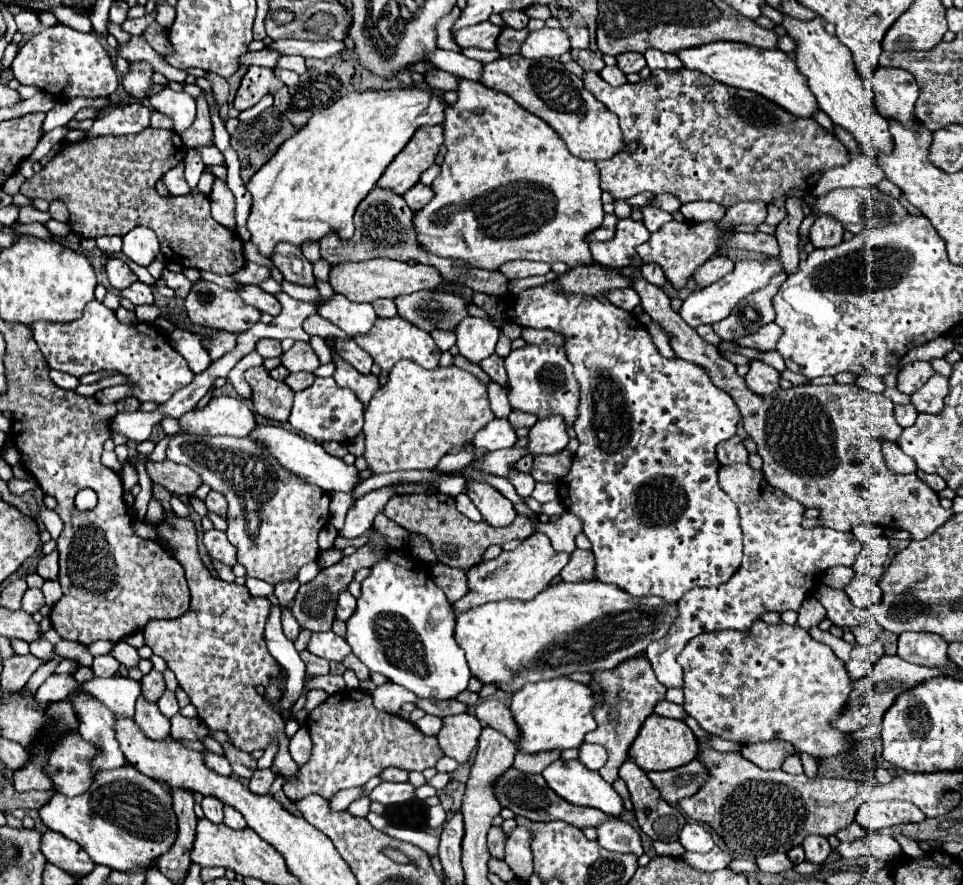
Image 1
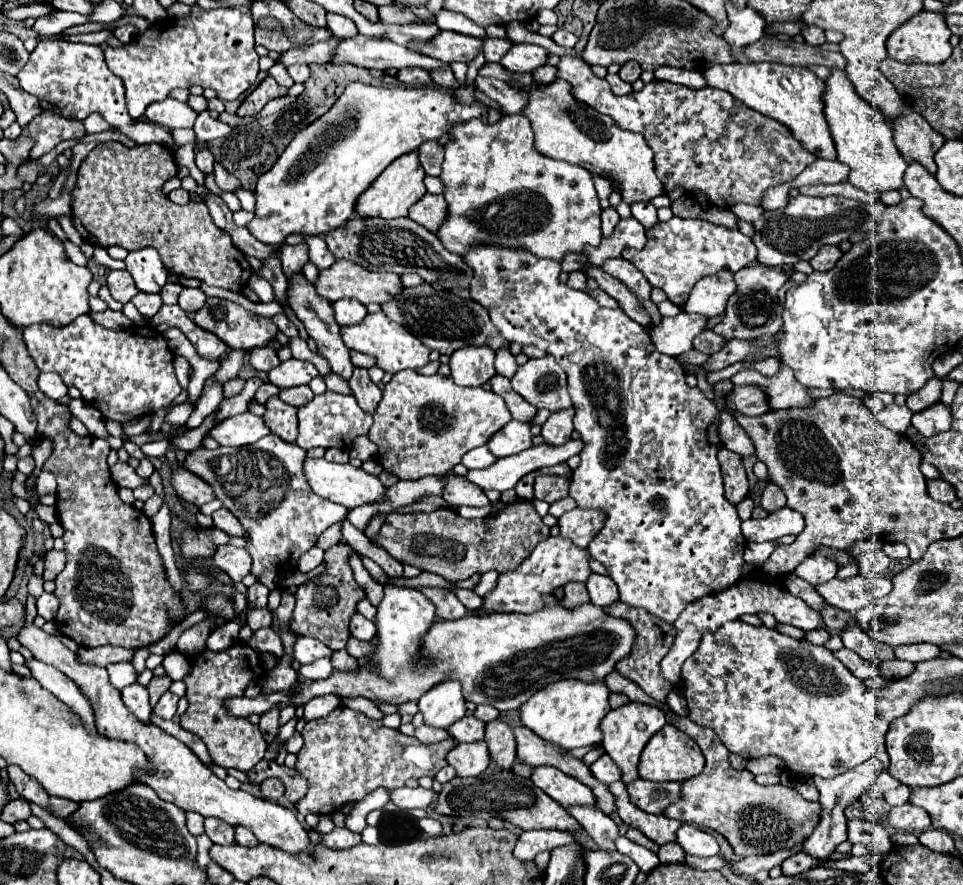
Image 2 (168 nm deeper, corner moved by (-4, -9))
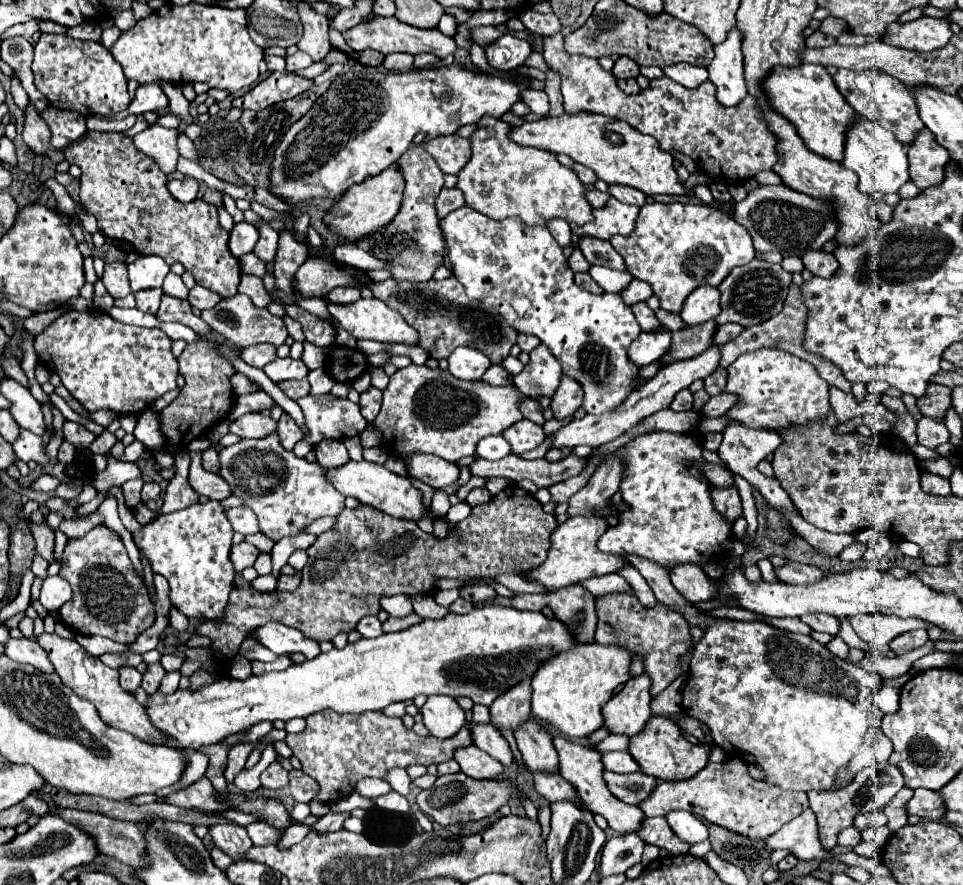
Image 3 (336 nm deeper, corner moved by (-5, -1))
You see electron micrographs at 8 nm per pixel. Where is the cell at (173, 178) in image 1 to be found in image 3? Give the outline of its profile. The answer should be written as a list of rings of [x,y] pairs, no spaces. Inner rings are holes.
[[[193,178],[171,180],[171,182],[167,182],[167,188],[173,194],[173,198],[177,198],[179,202],[193,202],[199,192],[199,182]]]

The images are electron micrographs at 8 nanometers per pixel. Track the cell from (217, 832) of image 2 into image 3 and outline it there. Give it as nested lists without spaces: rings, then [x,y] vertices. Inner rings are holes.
[[[219,824],[209,828],[209,834],[219,850],[223,850],[233,860],[243,860],[247,850],[251,848],[251,838],[247,836],[243,826],[237,824]]]

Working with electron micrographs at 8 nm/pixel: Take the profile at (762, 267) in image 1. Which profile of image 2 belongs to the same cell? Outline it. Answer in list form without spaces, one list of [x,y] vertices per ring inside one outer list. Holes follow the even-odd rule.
[[[680,312],[674,318],[664,318],[662,324],[652,326],[650,338],[656,350],[668,354],[668,356],[680,356],[688,350],[692,350],[694,338],[704,332],[708,326],[708,320],[698,314]]]

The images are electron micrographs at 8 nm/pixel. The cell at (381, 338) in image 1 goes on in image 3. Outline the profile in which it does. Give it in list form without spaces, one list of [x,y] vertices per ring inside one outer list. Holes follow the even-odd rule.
[[[361,298],[355,304],[333,304],[327,302],[327,310],[333,318],[339,320],[339,324],[355,338],[355,340],[377,340],[377,342],[387,342],[387,344],[407,344],[407,346],[417,346],[417,332],[405,322],[405,318],[397,312],[391,310],[385,302],[377,298]]]

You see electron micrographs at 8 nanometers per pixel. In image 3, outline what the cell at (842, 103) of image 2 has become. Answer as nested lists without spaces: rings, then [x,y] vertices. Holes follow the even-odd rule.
[[[859,116],[851,128],[847,130],[845,142],[845,160],[843,166],[853,170],[859,176],[859,190],[869,196],[883,196],[897,192],[905,182],[909,182],[909,168],[907,168],[907,146],[897,142],[897,138],[881,128],[879,124]]]

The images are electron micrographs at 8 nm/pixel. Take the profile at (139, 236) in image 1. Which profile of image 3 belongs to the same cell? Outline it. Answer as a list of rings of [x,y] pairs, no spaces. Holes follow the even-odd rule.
[[[139,256],[135,262],[127,266],[127,270],[131,292],[161,288],[165,276],[169,274],[167,262],[163,262],[159,256]]]

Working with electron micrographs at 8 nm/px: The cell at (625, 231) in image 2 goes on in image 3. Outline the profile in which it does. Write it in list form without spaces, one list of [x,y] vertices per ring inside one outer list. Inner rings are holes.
[[[609,198],[603,208],[593,210],[595,220],[591,224],[583,224],[583,226],[571,224],[571,230],[577,236],[593,236],[599,240],[609,240],[613,234],[629,236],[635,228],[637,214],[639,214],[637,206]]]

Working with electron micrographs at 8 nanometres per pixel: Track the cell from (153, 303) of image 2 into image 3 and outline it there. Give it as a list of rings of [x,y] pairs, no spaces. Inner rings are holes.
[[[161,288],[137,292],[137,294],[135,294],[135,298],[137,298],[137,306],[135,306],[135,308],[141,310],[141,312],[145,312],[145,314],[157,314],[161,296],[163,296],[163,290],[161,290]]]

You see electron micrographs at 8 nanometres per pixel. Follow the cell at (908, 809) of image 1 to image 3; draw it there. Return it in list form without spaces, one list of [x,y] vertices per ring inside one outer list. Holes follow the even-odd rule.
[[[919,788],[907,804],[907,814],[915,814],[921,820],[927,820],[927,818],[941,820],[945,812],[947,812],[947,808],[945,808],[943,798],[937,792],[923,790],[923,788]]]

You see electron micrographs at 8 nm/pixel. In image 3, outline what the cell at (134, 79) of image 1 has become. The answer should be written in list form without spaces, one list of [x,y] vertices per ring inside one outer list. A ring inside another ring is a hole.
[[[189,2],[187,6],[165,4],[155,10],[151,16],[137,22],[135,28],[123,32],[115,46],[111,48],[113,58],[121,64],[127,78],[137,80],[139,84],[147,82],[175,82],[175,84],[189,84],[189,82],[205,82],[209,88],[223,88],[231,94],[249,88],[259,76],[259,62],[263,60],[263,50],[249,38],[247,32],[247,18],[245,10],[227,10],[219,6],[205,6],[197,2]]]

